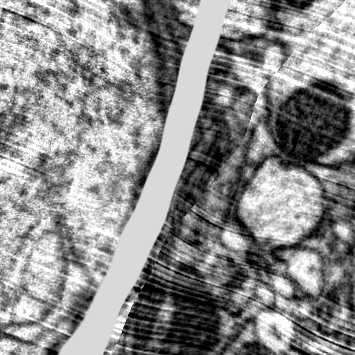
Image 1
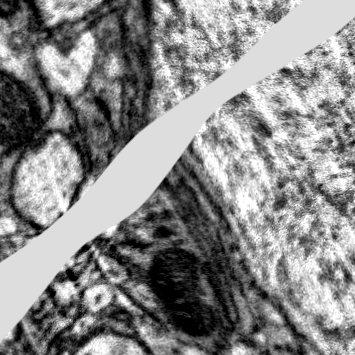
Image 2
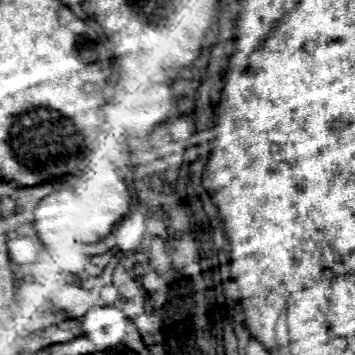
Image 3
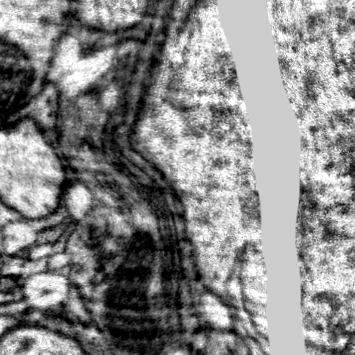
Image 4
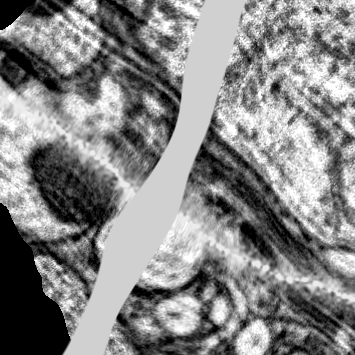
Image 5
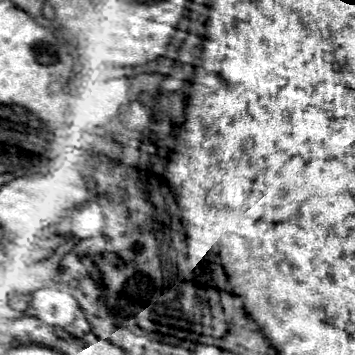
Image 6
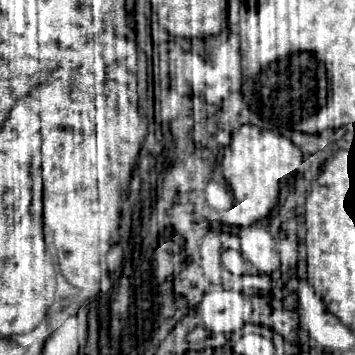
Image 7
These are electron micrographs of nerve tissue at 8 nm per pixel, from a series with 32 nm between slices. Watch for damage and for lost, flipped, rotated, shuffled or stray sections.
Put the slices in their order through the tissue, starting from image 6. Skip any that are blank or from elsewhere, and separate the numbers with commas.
6, 2, 3, 4, 1, 5, 7

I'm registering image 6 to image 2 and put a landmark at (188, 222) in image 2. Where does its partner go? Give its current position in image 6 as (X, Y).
(157, 239)

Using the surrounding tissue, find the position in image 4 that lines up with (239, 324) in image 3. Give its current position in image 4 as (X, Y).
(194, 281)

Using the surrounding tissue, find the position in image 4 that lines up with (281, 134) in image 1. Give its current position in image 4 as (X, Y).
(23, 94)

